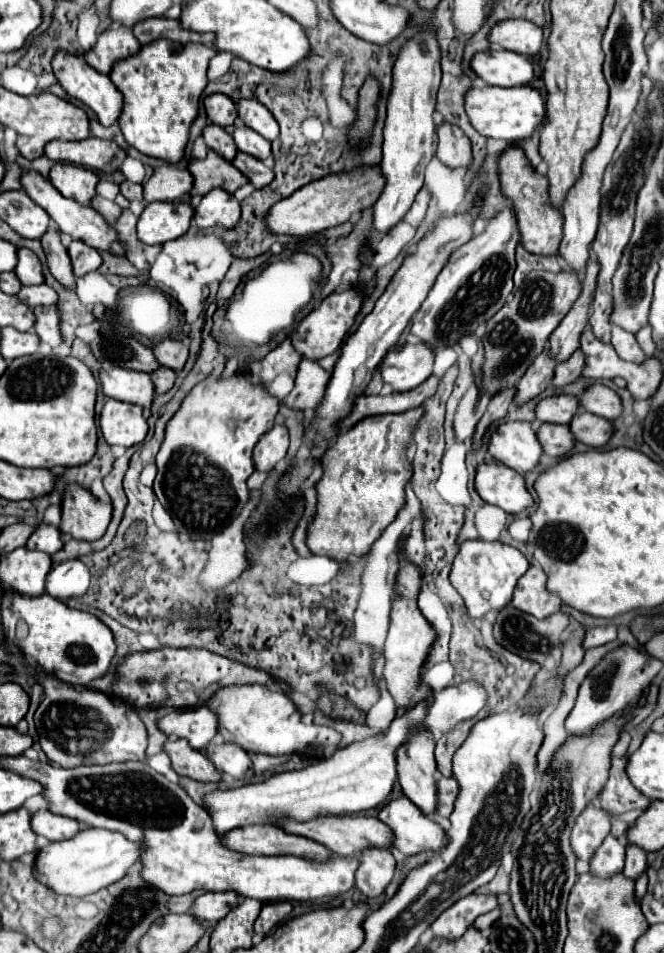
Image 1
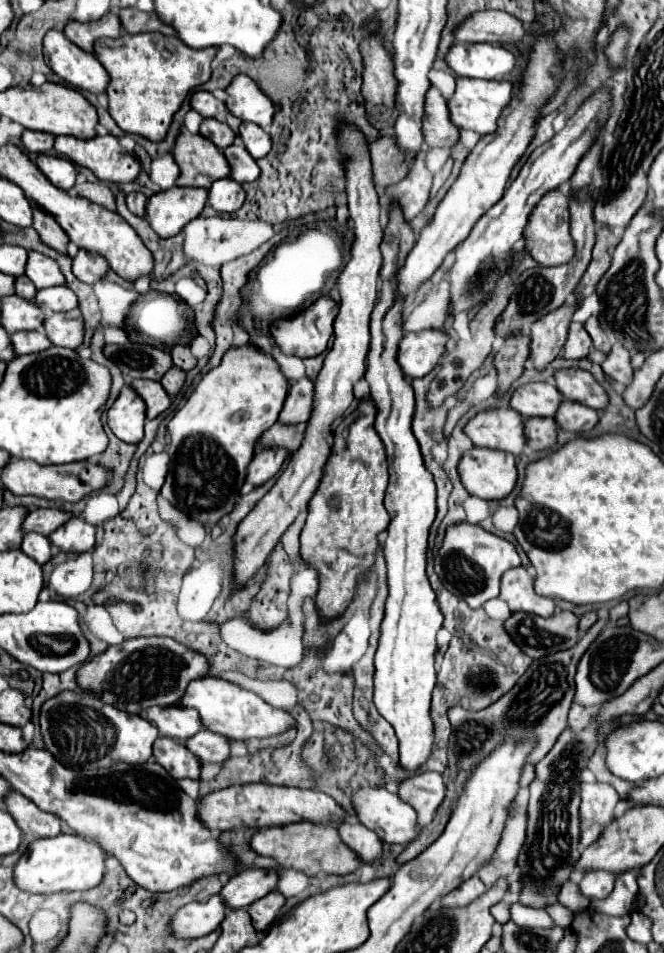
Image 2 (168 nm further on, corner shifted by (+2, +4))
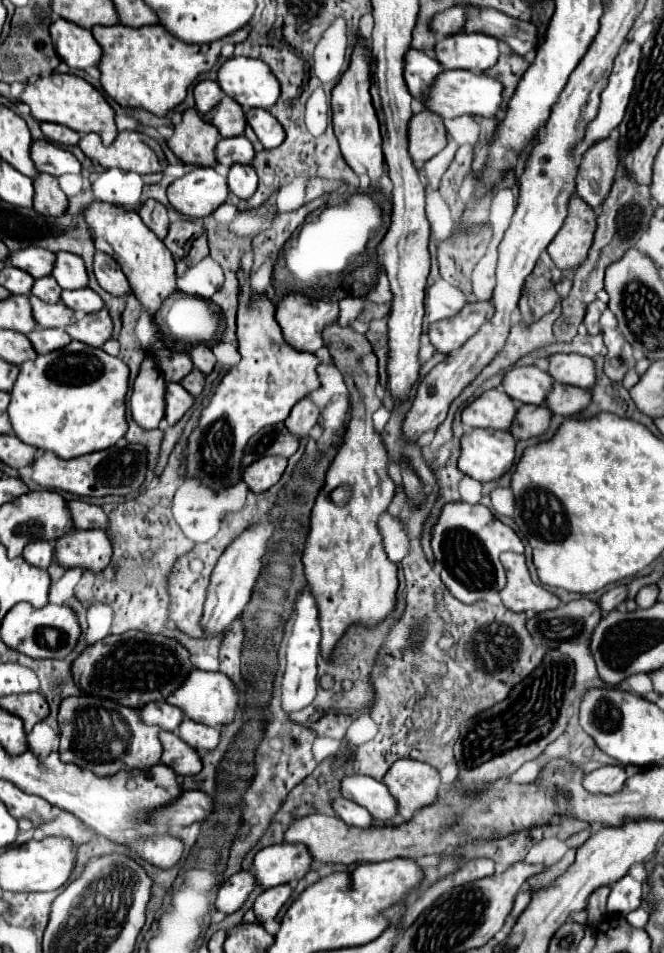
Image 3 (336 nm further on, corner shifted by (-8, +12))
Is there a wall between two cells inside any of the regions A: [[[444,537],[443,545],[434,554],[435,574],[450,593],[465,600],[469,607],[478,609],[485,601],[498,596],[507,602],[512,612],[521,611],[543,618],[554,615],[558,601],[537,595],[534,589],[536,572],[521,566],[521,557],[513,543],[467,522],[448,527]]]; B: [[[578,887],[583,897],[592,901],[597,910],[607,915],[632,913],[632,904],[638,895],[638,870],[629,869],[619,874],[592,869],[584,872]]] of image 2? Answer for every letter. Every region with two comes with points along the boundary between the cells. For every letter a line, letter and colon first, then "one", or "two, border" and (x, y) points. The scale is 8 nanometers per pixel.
A: two, border (520, 566), (509, 568), (500, 577), (498, 596)
B: two, border (616, 874), (612, 890), (609, 894), (604, 899), (594, 899), (592, 901)

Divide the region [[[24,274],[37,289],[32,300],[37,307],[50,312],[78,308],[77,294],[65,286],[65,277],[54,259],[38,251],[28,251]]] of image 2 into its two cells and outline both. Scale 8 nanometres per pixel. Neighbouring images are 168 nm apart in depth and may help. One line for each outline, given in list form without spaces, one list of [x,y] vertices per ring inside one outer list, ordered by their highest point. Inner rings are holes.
[[[28,251],[25,273],[36,289],[65,285],[65,277],[54,259],[38,251]]]
[[[65,285],[38,289],[32,302],[50,312],[64,312],[78,308],[77,294]]]

